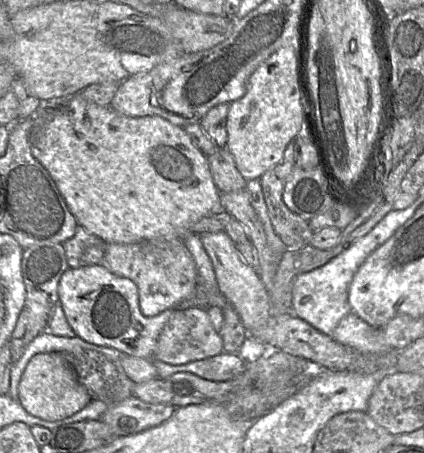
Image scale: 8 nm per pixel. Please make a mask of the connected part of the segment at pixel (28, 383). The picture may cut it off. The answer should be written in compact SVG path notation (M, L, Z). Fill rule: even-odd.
M51 352L37 354L30 359L19 382L17 399L29 414L46 421L58 421L83 409L91 401L91 396L78 381L74 370L63 354Z

